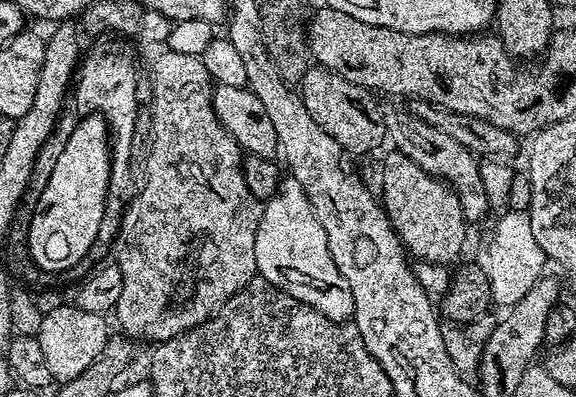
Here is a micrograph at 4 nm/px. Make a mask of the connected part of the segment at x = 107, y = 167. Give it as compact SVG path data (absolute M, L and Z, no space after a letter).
M100 115L82 116L75 131L71 131L71 139L67 139L67 147L63 147L55 162L51 179L47 179L47 187L43 187L43 195L39 195L31 219L29 254L46 275L75 267L75 263L91 251L91 243L95 243L95 235L99 235L99 223L103 223L112 170L109 125Z

